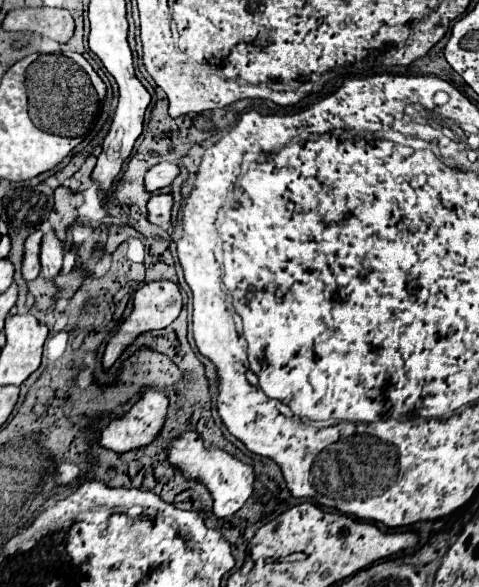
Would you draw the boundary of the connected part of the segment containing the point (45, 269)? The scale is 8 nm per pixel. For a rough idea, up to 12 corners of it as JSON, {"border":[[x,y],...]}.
{"border":[[46,232],[40,244],[40,274],[62,270],[62,242]]}

